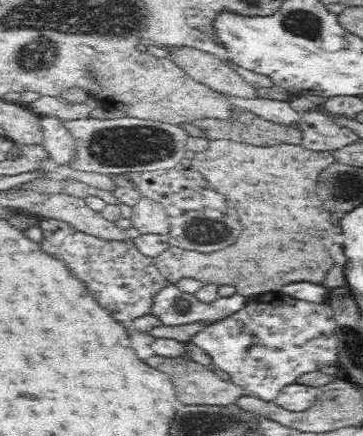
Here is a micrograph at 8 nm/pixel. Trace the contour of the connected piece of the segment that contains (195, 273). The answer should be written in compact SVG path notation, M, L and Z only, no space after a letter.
M222 139L208 141L207 146L202 151L195 153L191 162L189 162L189 168L195 170L203 180L209 183L209 186L213 190L217 190L219 194L223 194L230 202L231 208L235 208L235 212L240 216L240 222L242 224L242 231L239 234L237 242L235 244L228 245L222 250L210 252L210 253L198 253L195 251L182 250L173 246L170 246L167 250L161 251L157 256L153 257L155 264L158 265L161 274L172 283L176 283L182 278L193 278L199 280L202 284L214 284L214 285L231 285L236 289L236 293L242 296L250 297L251 295L260 295L263 293L280 293L281 288L287 284L295 284L295 282L310 282L320 283L323 280L323 276L327 274L327 270L331 268L331 257L335 263L340 265L345 264L345 258L343 258L343 252L341 252L341 245L335 244L335 220L331 220L331 212L327 212L327 208L323 208L323 204L319 204L319 194L315 192L315 180L318 180L319 174L327 168L331 163L335 162L334 156L330 152L315 152L311 150L305 150L301 144L280 144L277 147L261 147L254 146L253 144L247 144L243 142Z

